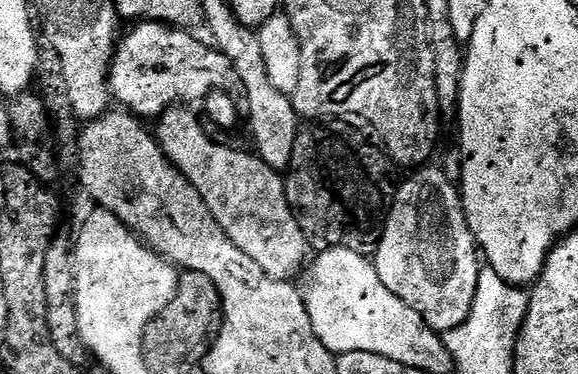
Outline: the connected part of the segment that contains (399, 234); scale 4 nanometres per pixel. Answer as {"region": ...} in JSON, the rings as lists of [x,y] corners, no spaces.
{"region":[[[423,166],[395,189],[395,200],[373,263],[381,281],[417,311],[438,334],[453,330],[469,318],[481,256],[465,218],[460,189],[443,172]]]}

